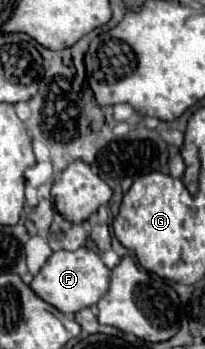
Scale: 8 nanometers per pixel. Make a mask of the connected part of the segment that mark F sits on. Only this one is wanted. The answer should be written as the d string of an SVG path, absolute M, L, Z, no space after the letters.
M87 247L77 251L55 251L33 277L29 287L33 287L41 299L57 307L61 313L77 313L81 309L93 307L105 295L109 289L109 269L103 265L101 257Z

